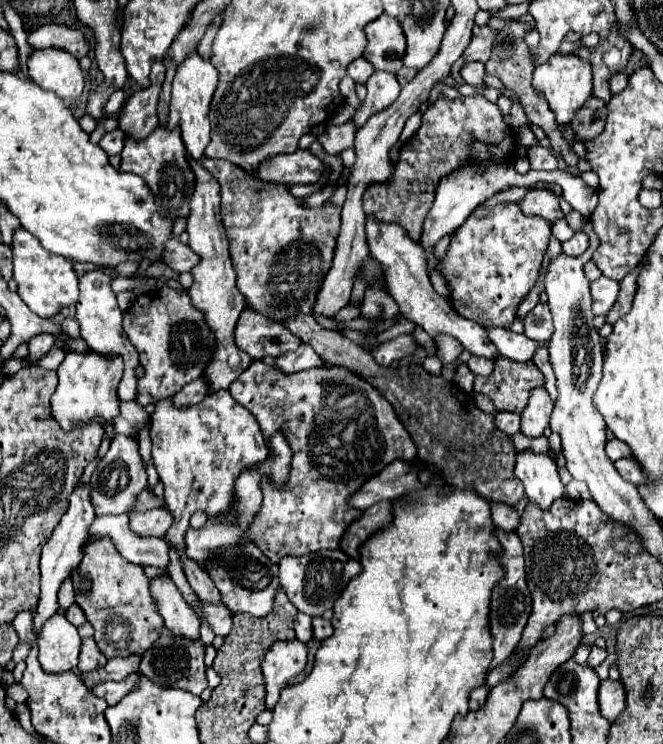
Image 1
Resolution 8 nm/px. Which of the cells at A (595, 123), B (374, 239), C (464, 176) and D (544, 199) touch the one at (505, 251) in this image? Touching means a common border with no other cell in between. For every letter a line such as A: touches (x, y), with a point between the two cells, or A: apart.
A: apart
B: touches (465, 317)
C: touches (465, 219)
D: touches (533, 215)

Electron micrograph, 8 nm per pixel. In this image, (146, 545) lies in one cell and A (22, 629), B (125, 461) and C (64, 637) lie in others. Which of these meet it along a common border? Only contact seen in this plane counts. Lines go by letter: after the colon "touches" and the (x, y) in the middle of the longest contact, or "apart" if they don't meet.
A: apart
B: touches (112, 514)
C: apart

